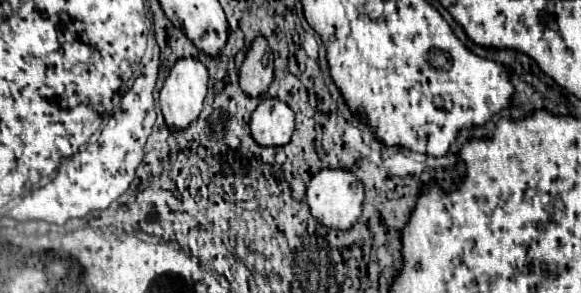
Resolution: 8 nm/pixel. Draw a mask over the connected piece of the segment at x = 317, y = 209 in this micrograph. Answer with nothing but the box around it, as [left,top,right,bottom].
[307,170,363,230]

